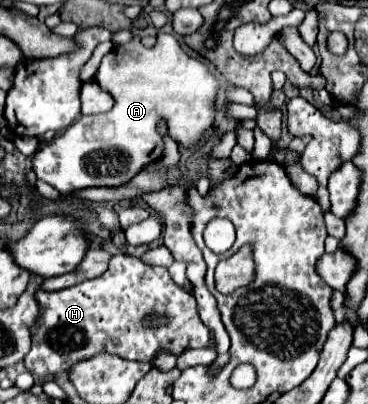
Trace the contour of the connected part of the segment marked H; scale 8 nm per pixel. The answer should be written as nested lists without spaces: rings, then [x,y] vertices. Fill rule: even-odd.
[[[124,253],[112,255],[110,267],[104,275],[90,279],[90,281],[84,281],[80,285],[62,289],[62,291],[54,291],[54,293],[38,291],[34,297],[36,297],[36,303],[40,307],[40,313],[30,327],[32,349],[24,357],[24,363],[26,363],[26,369],[30,373],[36,373],[40,377],[54,375],[58,371],[66,371],[76,361],[90,357],[92,353],[98,353],[98,351],[116,353],[116,355],[130,359],[130,361],[152,361],[158,349],[168,349],[174,355],[180,355],[186,349],[206,347],[210,341],[210,331],[206,329],[206,325],[198,317],[196,299],[190,293],[182,291],[170,279],[166,267],[148,267],[134,255],[124,255]],[[148,315],[160,315],[164,319],[164,323],[146,327],[144,319]],[[42,329],[46,329],[44,339],[40,337]]]

